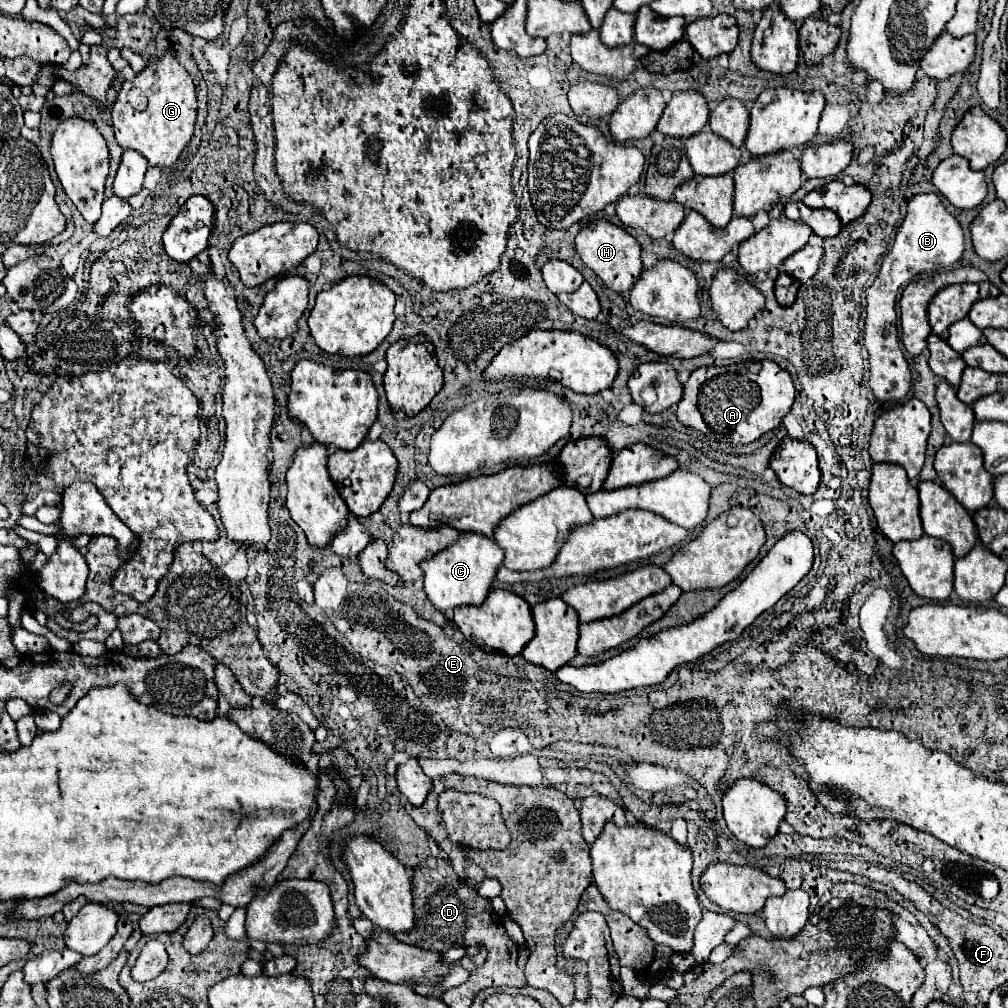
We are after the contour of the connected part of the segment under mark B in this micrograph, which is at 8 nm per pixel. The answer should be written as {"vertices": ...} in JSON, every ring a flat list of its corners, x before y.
{"vertices":[[927,193,927,195,915,195,909,205,907,205,907,215,895,235,895,243,891,247,891,251,885,255,879,275,873,281,873,285,867,289,867,317,865,317,865,347,869,351,869,387,873,389,873,395,877,401,887,403,887,401,903,401,911,389,911,369,907,359,903,357,903,351,899,349,899,337,897,337,897,313,895,313,895,301,897,301,897,293,899,287,907,285,909,281,913,281,915,275,923,273,923,271,935,271,935,269,945,269,949,265,953,265,963,253,963,229,957,223,957,219,945,209,945,205,941,203,941,199,935,193]]}

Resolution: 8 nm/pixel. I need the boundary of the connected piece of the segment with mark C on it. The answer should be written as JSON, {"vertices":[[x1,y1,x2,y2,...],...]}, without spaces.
{"vertices":[[461,533,455,545,421,563,421,569,425,573,425,595,439,611,447,611,459,605,483,605,501,565,503,551,493,539,475,533]]}

